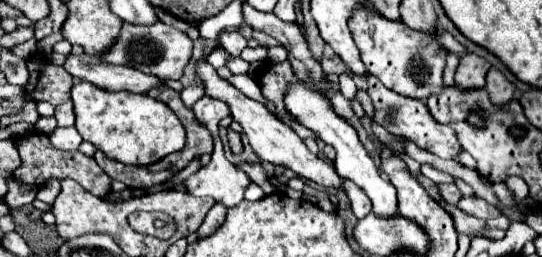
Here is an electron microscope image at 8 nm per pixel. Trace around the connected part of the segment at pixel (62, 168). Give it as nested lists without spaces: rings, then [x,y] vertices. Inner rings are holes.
[[[44,133],[24,135],[24,137],[16,139],[16,145],[18,145],[20,157],[22,157],[22,183],[38,187],[38,185],[42,185],[42,183],[46,183],[48,179],[54,179],[54,177],[56,179],[70,177],[70,179],[78,181],[86,191],[92,191],[92,195],[96,195],[96,197],[104,197],[104,195],[110,193],[112,179],[98,167],[94,157],[86,157],[80,151],[74,151],[74,153],[58,151],[50,145],[48,135],[44,135]]]

